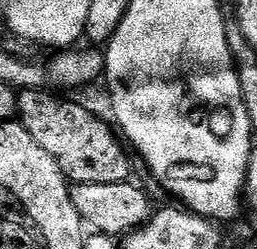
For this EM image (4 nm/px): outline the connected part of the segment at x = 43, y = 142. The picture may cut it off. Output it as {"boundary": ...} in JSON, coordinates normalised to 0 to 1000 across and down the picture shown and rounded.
{"boundary":[[[89,357],[70,369],[66,470],[121,558],[136,558],[136,574],[152,574],[152,590],[167,590],[167,606],[183,606],[214,655],[230,655],[272,731],[463,735],[506,723],[506,618],[432,502],[424,522],[420,494],[389,486],[354,442],[284,406],[249,406],[230,386],[171,357]]]}

